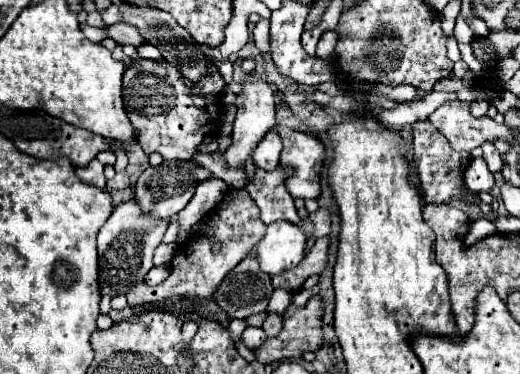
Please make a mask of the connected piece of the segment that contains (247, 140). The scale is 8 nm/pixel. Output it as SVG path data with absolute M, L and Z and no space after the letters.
M246 77L242 81L242 91L236 95L236 119L234 119L234 133L232 133L232 145L226 151L228 163L230 165L244 165L246 157L256 149L256 145L262 141L262 137L266 135L266 131L272 127L274 121L274 113L276 113L276 99L274 99L274 91L270 89L270 85L264 79L258 77Z

